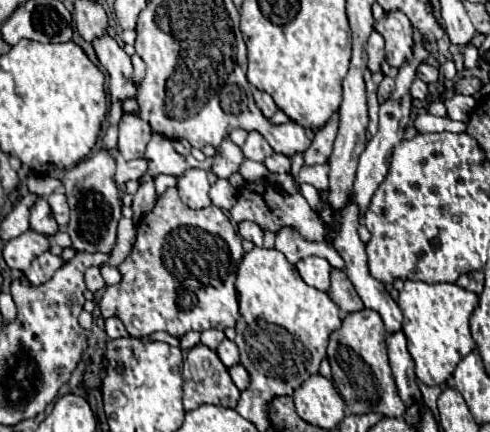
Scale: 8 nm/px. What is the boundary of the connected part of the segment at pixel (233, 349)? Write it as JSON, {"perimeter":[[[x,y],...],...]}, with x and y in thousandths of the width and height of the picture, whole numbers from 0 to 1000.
{"perimeter":[[[457,782],[457,787],[449,792],[449,801],[441,806],[441,815],[445,815],[449,833],[453,833],[465,852],[478,847],[478,843],[486,843],[486,801],[482,801],[473,787]]]}

